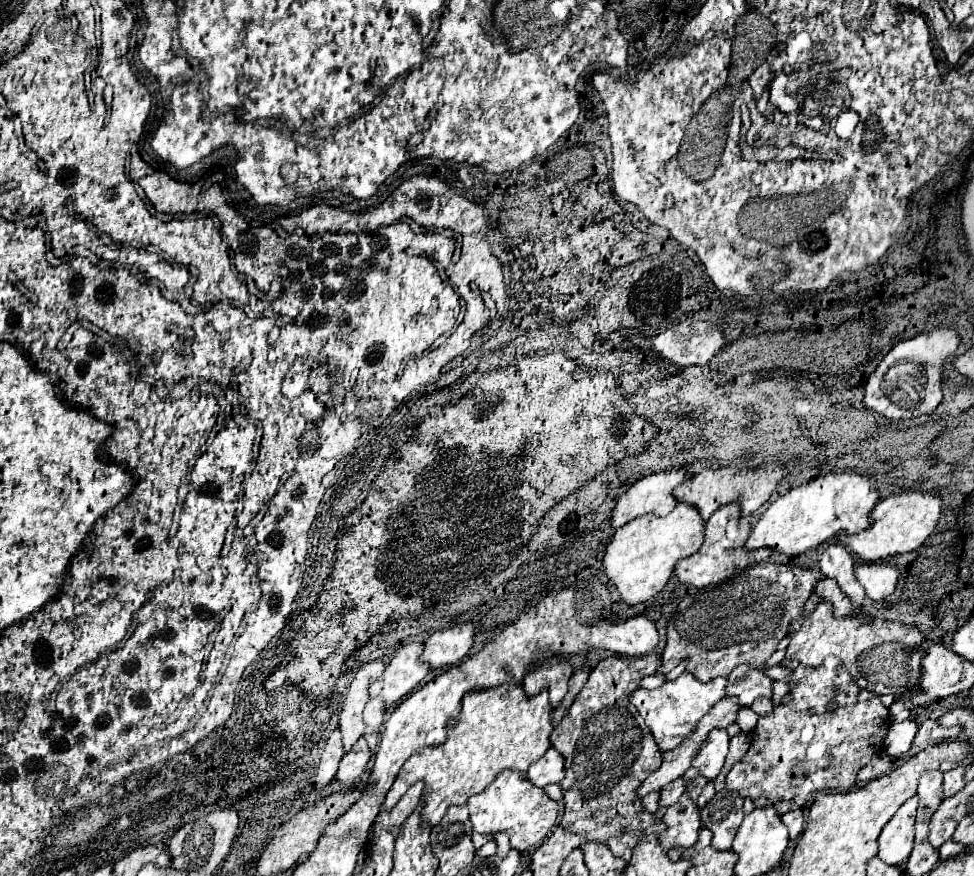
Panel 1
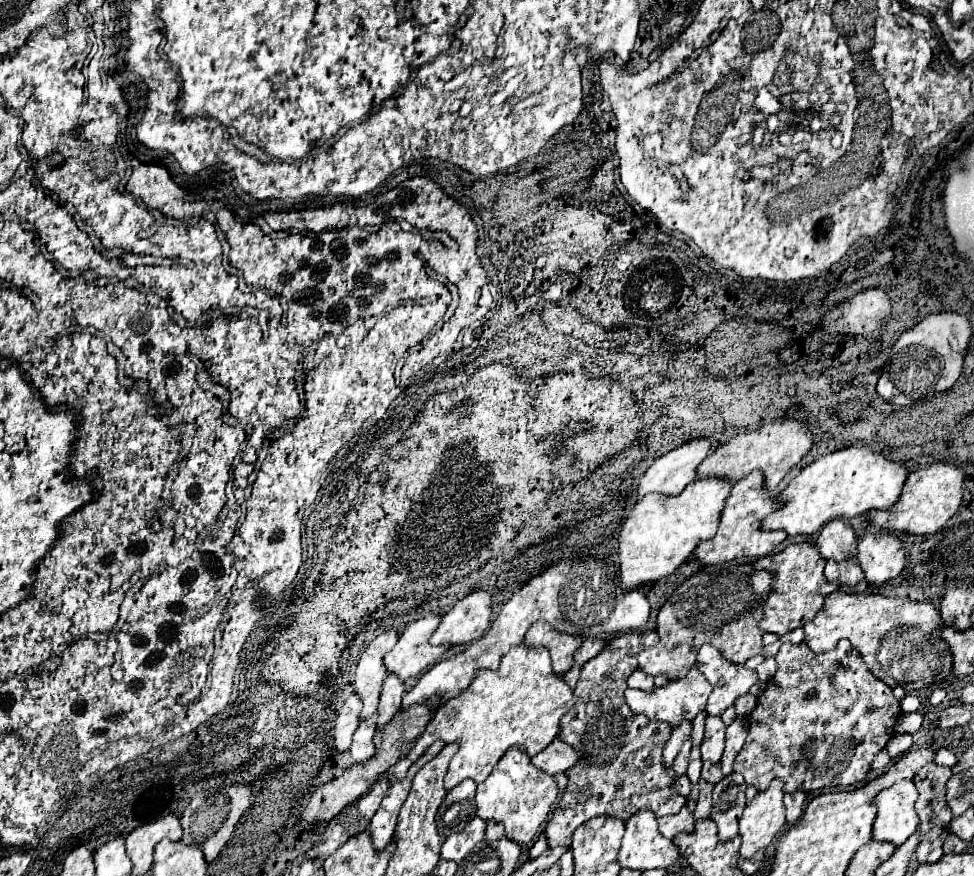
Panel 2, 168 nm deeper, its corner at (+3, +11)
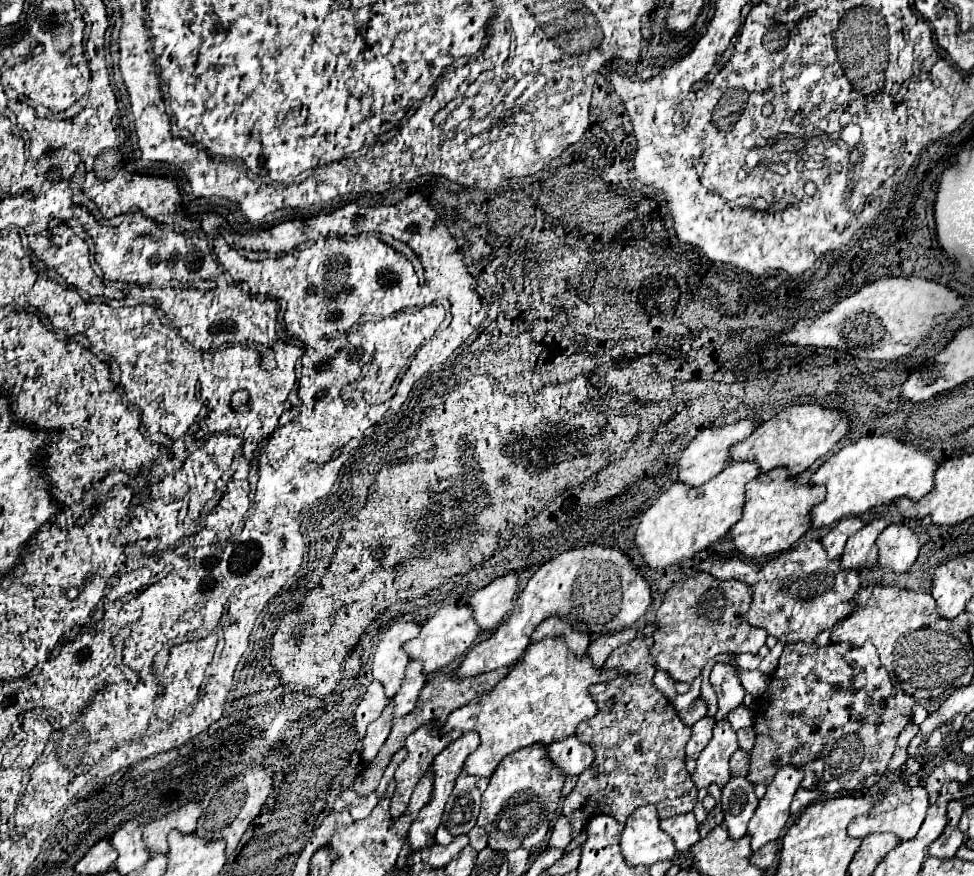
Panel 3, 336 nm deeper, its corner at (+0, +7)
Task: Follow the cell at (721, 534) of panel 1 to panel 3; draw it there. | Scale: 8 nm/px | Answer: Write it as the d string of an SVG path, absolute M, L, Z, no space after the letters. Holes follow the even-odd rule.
M774 468L758 474L746 484L744 516L732 526L732 542L738 552L748 558L760 558L774 552L788 550L804 532L810 530L810 512L826 496L826 488L814 484L800 484L790 476L788 468Z

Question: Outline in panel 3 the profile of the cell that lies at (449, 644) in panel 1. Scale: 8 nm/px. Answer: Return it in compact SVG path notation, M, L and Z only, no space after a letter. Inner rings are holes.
M514 572L494 578L488 586L478 590L470 604L474 608L474 618L482 630L494 630L512 610L518 590L518 578Z

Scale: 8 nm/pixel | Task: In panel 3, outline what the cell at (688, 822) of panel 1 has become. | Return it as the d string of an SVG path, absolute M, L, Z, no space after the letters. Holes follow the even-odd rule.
M692 812L682 814L682 816L664 818L664 820L660 820L660 828L672 836L672 840L680 852L688 852L700 840L698 824L696 824Z

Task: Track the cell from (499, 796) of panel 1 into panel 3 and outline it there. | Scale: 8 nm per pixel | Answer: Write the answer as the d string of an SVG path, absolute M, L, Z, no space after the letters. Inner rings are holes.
M544 744L518 748L504 756L492 774L486 792L482 794L482 810L476 822L488 834L488 848L506 852L536 848L552 830L552 822L562 814L560 792L564 782L564 772L550 764Z

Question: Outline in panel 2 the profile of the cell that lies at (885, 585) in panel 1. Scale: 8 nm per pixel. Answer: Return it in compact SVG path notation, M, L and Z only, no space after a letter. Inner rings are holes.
M867 532L859 546L857 560L863 568L865 580L869 584L881 586L897 578L905 566L905 554L901 540L889 532Z

